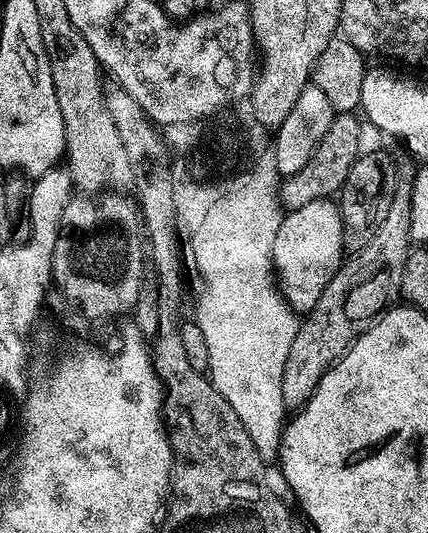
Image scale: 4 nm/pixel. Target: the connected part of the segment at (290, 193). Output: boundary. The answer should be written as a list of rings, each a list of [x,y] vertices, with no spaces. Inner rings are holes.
[[[335,113],[334,123],[328,128],[324,140],[314,150],[308,164],[281,183],[280,197],[287,211],[304,208],[304,204],[312,204],[312,200],[334,198],[341,191],[344,180],[348,180],[348,172],[352,172],[352,164],[360,153],[361,128],[362,122],[357,113]]]

